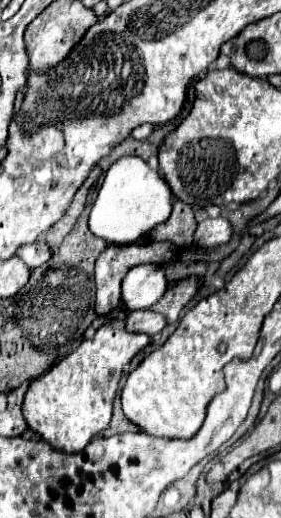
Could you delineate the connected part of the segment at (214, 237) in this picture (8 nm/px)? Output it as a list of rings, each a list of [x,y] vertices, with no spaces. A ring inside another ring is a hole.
[[[225,217],[205,219],[197,227],[195,245],[197,247],[217,247],[217,245],[229,243],[231,237],[233,237],[233,227]]]

